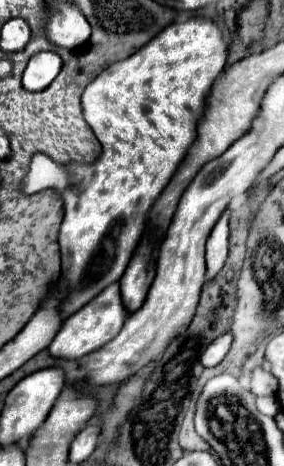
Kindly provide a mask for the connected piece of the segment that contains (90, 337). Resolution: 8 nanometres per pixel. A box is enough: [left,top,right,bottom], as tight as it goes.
[23,17,227,359]

